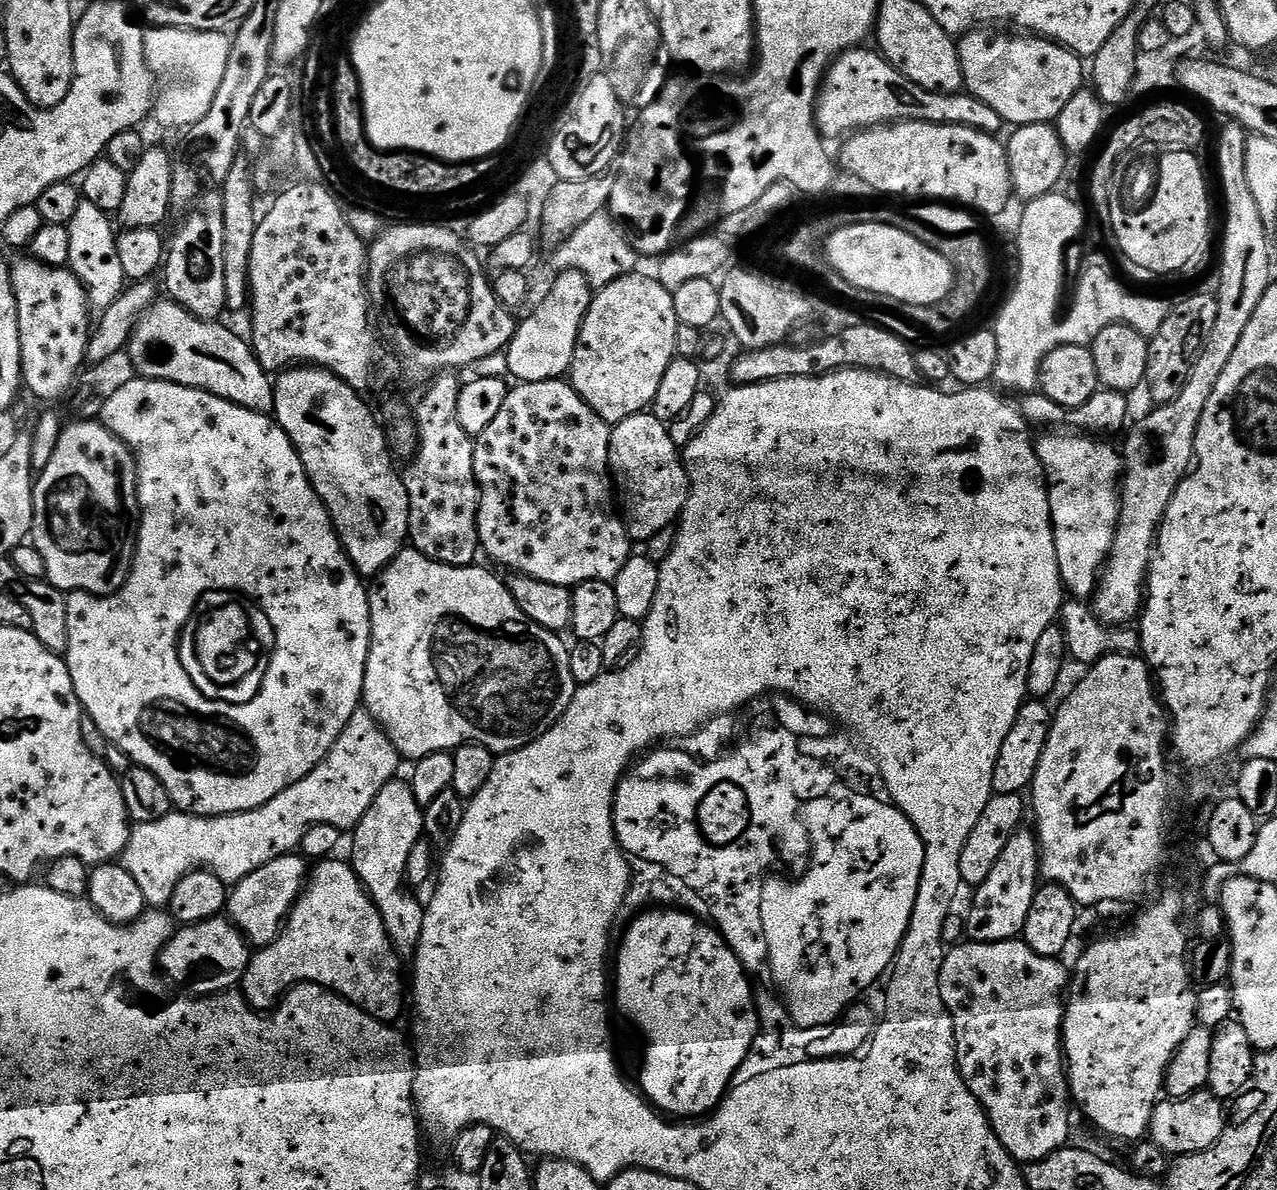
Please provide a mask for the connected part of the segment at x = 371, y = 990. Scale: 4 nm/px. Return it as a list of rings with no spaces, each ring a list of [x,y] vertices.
[[[325,858],[311,869],[304,891],[300,893],[292,913],[284,921],[284,927],[277,934],[276,941],[259,949],[249,959],[242,981],[243,998],[253,1012],[264,1014],[277,1007],[278,1001],[288,989],[297,984],[317,984],[329,988],[331,992],[337,992],[343,1000],[349,1000],[375,1020],[392,1024],[399,1018],[404,1004],[406,1008],[406,986],[400,982],[401,959],[387,938],[376,903],[368,897],[351,863],[344,861],[343,864],[336,859]]]

